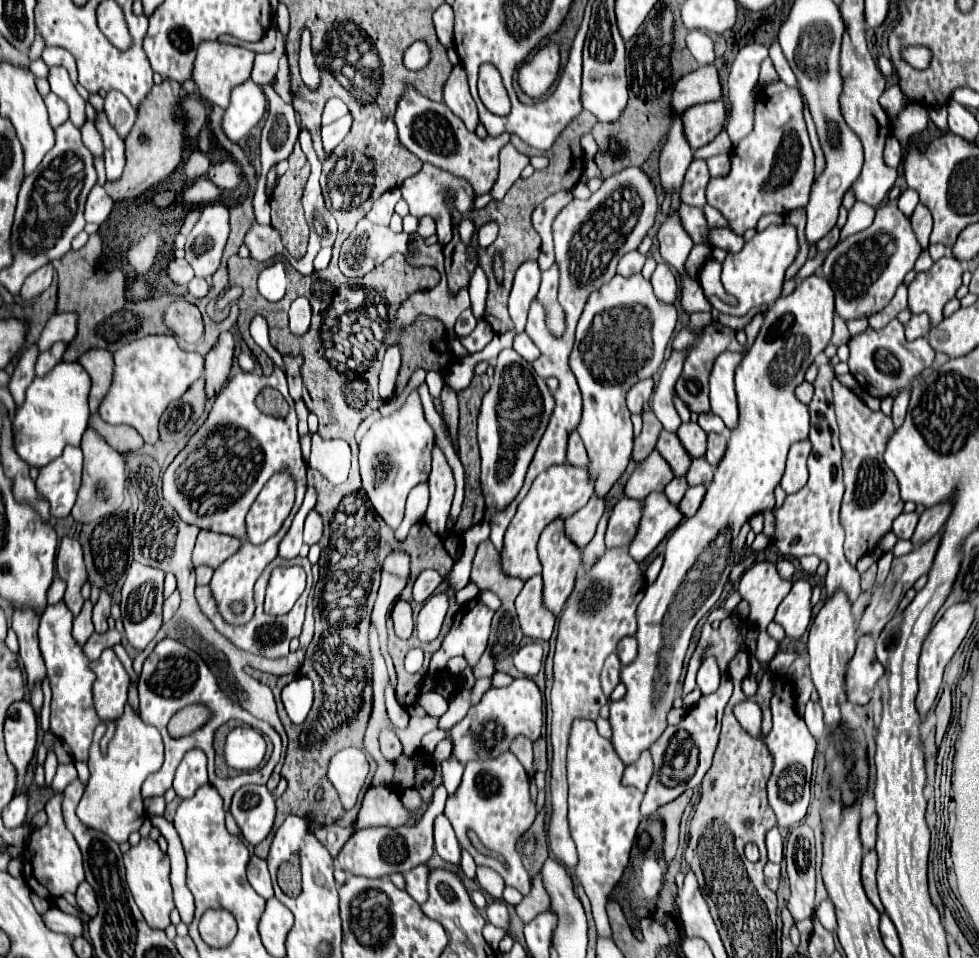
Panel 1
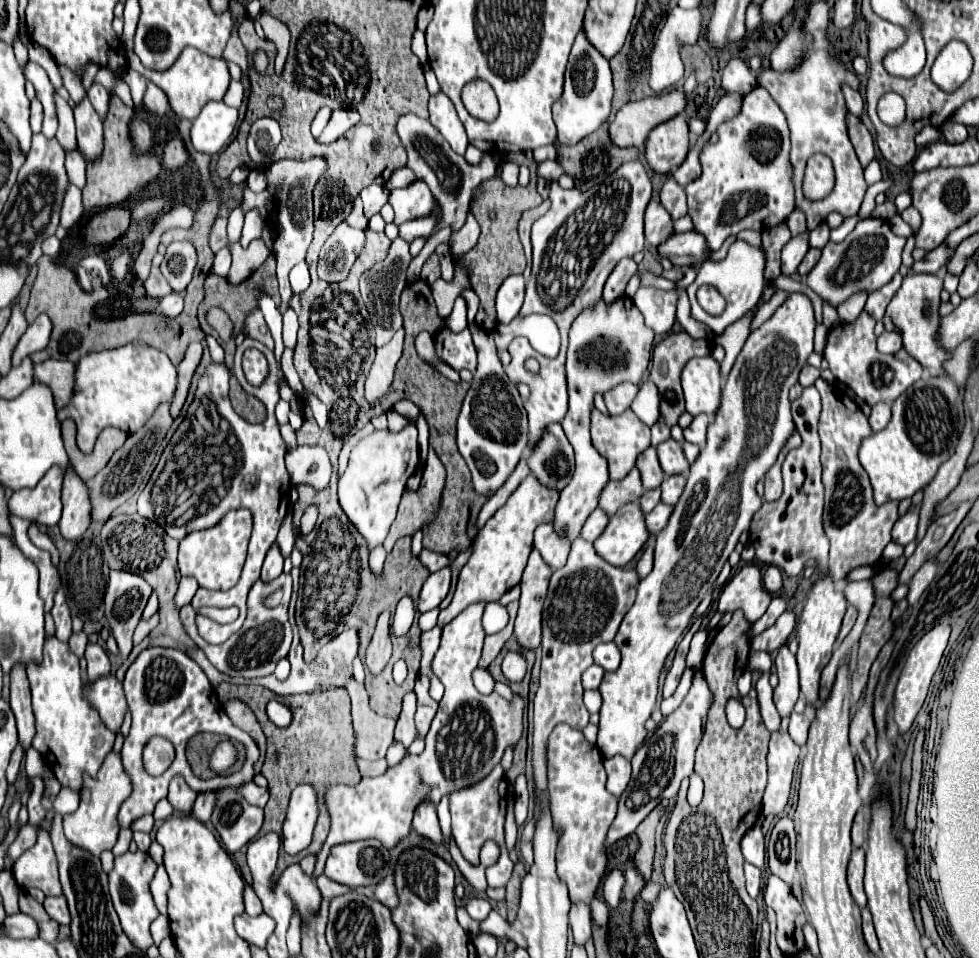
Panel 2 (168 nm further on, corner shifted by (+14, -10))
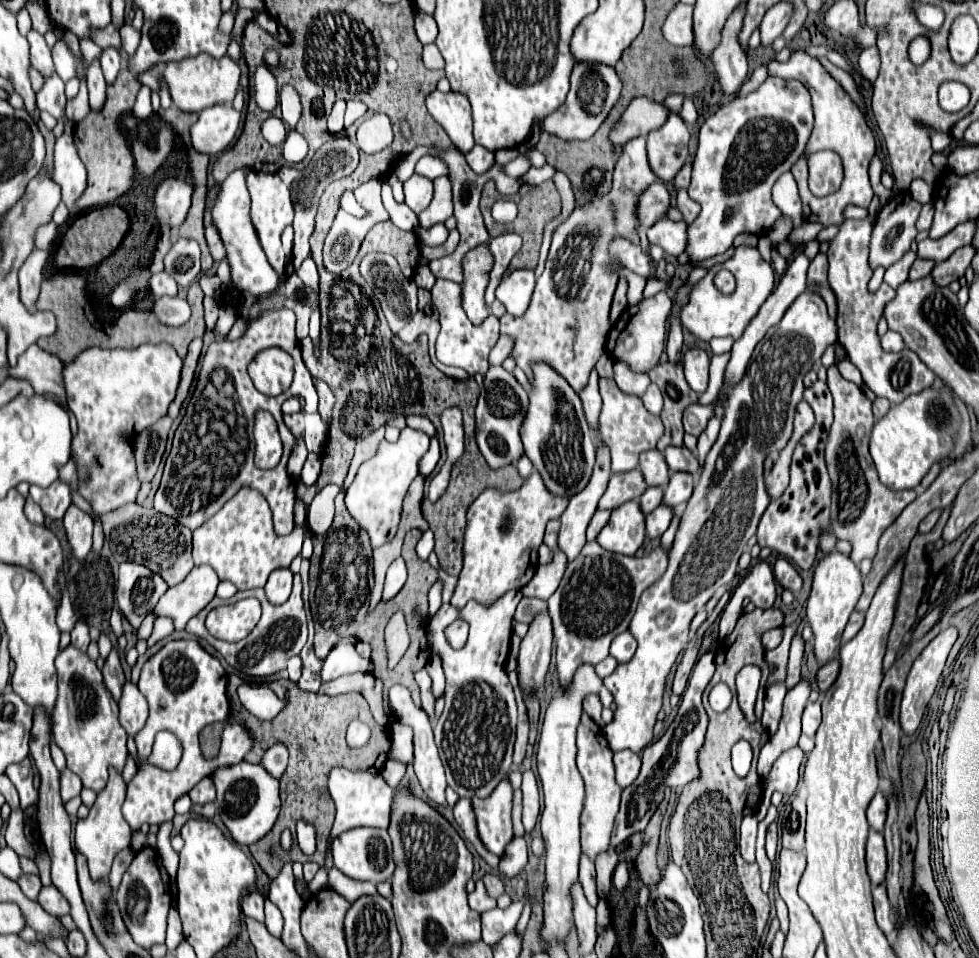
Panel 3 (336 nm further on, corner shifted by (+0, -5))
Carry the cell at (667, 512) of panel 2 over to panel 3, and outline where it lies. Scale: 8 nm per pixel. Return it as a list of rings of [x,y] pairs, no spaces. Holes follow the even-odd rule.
[[[666,505],[656,507],[652,513],[646,515],[646,537],[656,539],[660,537],[672,521],[672,509],[666,509]]]

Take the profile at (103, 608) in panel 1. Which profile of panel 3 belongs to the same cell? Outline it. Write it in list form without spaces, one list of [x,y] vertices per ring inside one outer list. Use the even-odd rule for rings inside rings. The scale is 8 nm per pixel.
[[[112,649],[112,653],[108,655],[108,659],[106,659],[104,667],[102,667],[102,675],[104,675],[104,683],[106,683],[106,687],[110,689],[112,697],[114,697],[116,701],[120,701],[122,687],[124,687],[126,679],[124,679],[124,671],[122,671],[122,667],[120,667],[120,659],[118,659],[116,649]]]

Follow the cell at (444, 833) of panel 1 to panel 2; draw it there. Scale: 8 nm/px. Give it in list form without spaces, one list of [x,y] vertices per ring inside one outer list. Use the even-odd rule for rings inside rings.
[[[422,804],[416,810],[416,818],[414,818],[414,830],[418,836],[430,840],[432,844],[440,846],[442,844],[442,834],[440,834],[440,826],[438,826],[438,816],[436,816],[436,808],[432,804]]]

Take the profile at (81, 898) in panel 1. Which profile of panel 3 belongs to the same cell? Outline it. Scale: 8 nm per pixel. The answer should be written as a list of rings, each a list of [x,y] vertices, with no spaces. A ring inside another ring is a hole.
[[[50,885],[50,887],[42,887],[36,901],[38,901],[38,903],[42,905],[42,909],[48,911],[50,915],[62,917],[62,915],[70,913],[70,905],[66,905],[66,899],[62,897],[62,893],[58,893],[58,889],[54,889],[52,885]]]

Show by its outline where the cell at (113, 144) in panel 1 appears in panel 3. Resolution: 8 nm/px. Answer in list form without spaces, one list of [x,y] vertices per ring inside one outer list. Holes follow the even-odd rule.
[[[94,59],[88,65],[86,79],[88,79],[88,91],[90,91],[90,107],[92,109],[102,109],[102,101],[106,99],[106,81],[104,81],[98,59]]]

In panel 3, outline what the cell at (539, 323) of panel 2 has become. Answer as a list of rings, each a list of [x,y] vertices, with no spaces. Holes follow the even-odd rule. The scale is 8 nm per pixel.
[[[502,335],[502,337],[498,339],[498,343],[494,345],[494,349],[490,351],[488,363],[490,363],[490,365],[500,365],[500,363],[510,355],[510,351],[512,351],[512,339],[506,337],[506,335]]]

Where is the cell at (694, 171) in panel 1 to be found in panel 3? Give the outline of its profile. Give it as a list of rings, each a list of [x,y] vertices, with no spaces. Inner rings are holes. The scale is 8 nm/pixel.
[[[686,189],[678,191],[678,201],[676,201],[676,207],[680,209],[680,213],[682,213],[682,217],[684,217],[684,223],[688,223],[688,225],[690,225],[690,223],[698,217],[698,213],[700,213],[700,205],[688,197]]]

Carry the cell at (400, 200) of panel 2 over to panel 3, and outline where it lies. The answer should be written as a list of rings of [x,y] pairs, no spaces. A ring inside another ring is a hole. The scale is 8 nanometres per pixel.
[[[414,173],[408,181],[404,181],[404,203],[414,211],[420,213],[430,205],[432,199],[432,181]]]

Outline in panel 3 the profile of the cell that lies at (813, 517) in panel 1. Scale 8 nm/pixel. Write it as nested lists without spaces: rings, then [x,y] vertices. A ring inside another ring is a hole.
[[[816,381],[804,391],[804,399],[814,409],[816,423],[810,429],[810,433],[806,433],[796,445],[792,455],[792,465],[790,465],[790,485],[786,487],[782,497],[770,501],[766,513],[762,515],[758,523],[756,537],[760,547],[770,547],[772,551],[786,555],[800,569],[810,569],[816,561],[822,527],[826,527],[830,521],[832,485],[830,485],[830,477],[824,463],[824,445],[832,425],[832,395],[826,383]]]

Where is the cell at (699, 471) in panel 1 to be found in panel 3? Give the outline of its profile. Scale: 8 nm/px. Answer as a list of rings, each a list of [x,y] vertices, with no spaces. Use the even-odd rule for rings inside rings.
[[[672,473],[670,475],[670,483],[664,489],[664,499],[662,503],[676,509],[678,505],[684,505],[690,495],[692,495],[692,475],[690,473]]]

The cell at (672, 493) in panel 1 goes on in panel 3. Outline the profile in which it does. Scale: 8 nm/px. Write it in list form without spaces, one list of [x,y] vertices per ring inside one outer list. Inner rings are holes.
[[[646,487],[646,491],[640,495],[642,513],[650,513],[660,503],[662,503],[662,489],[660,487]]]

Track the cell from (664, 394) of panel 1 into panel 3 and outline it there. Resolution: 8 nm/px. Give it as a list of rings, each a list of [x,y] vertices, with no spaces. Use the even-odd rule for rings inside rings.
[[[652,383],[648,389],[646,389],[646,393],[640,397],[642,399],[642,403],[644,403],[644,407],[650,411],[650,413],[660,413],[662,411],[662,395],[660,395],[660,389]]]

